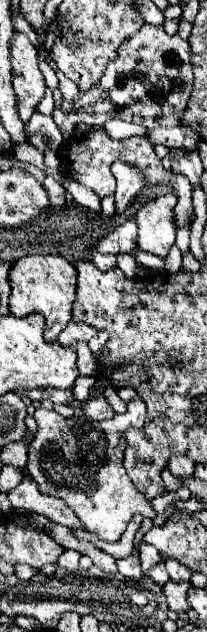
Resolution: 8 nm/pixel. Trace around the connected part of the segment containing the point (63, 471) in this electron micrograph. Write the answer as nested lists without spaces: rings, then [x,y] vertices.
[[[130,400],[124,414],[114,414],[112,420],[102,422],[92,422],[84,416],[62,418],[54,410],[44,408],[34,412],[38,434],[28,446],[28,476],[38,484],[42,494],[64,500],[76,512],[82,526],[106,542],[118,542],[136,512],[156,518],[152,504],[136,490],[122,466],[126,450],[124,432],[128,428],[142,428],[144,416],[146,404],[142,400]]]

